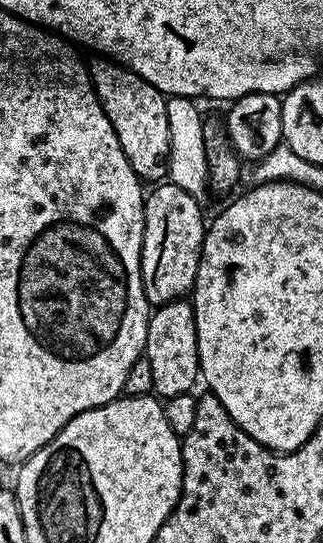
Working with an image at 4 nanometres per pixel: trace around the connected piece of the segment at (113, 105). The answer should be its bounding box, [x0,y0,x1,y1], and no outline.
[87,55,171,182]

